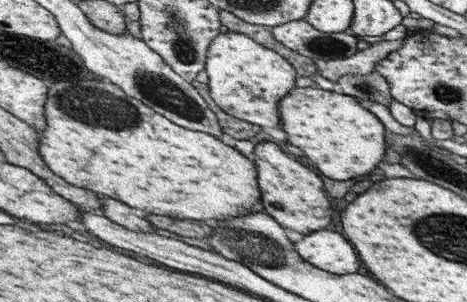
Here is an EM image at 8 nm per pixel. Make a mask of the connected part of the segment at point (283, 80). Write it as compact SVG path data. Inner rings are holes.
M229 30L212 39L206 54L210 96L230 116L266 128L280 128L278 101L296 87L297 70L275 50Z

